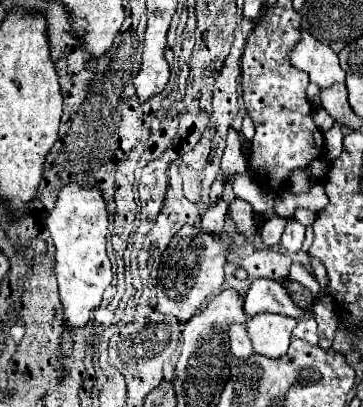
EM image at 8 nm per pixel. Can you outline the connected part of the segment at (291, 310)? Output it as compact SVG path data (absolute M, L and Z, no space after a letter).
M254 280L250 290L246 292L244 312L248 316L256 316L260 312L274 312L292 318L302 318L306 312L296 308L292 298L288 296L286 288L276 280Z

